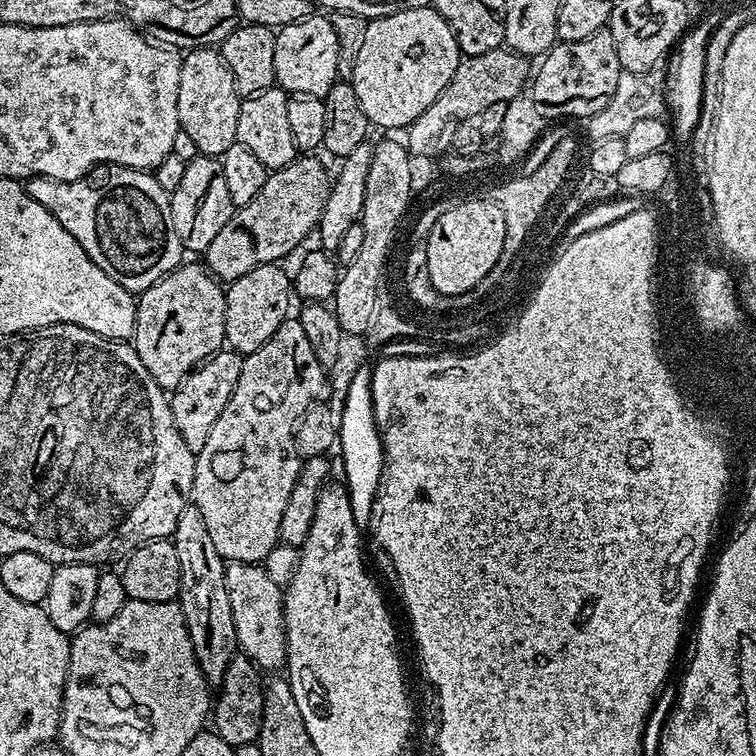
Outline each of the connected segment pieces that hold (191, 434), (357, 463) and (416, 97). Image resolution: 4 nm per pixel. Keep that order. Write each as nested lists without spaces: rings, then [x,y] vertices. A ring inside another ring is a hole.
[[[221,350],[215,356],[208,357],[171,393],[174,426],[178,426],[182,442],[186,442],[192,452],[198,453],[202,446],[206,446],[206,438],[210,438],[210,430],[214,427],[214,422],[218,422],[218,414],[222,414],[222,410],[226,410],[226,402],[230,402],[230,394],[238,382],[238,374],[242,374],[243,361],[241,353]]]
[[[365,364],[358,368],[350,382],[348,396],[343,405],[341,432],[338,441],[339,451],[342,450],[344,464],[344,483],[350,494],[350,506],[354,520],[361,528],[371,523],[373,506],[376,503],[377,486],[380,484],[384,469],[383,440],[380,438],[376,424],[376,413],[373,410],[371,365]]]
[[[435,7],[411,8],[398,14],[378,16],[367,21],[364,37],[360,40],[360,49],[356,52],[356,61],[352,64],[350,83],[358,96],[362,110],[365,111],[369,125],[380,128],[407,129],[409,125],[423,114],[440,95],[455,74],[462,53],[450,26],[439,14]]]

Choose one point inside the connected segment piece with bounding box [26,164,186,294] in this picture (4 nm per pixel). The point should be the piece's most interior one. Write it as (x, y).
(147, 248)

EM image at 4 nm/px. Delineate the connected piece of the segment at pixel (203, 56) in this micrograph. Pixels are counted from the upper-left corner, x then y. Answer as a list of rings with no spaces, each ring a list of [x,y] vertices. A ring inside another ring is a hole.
[[[215,47],[194,48],[183,53],[178,78],[178,122],[181,133],[188,135],[199,155],[219,158],[236,143],[241,99],[234,78]]]

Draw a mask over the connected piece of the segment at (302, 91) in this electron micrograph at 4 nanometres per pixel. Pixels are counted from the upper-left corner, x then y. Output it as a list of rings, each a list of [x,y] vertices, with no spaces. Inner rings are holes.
[[[313,14],[304,20],[294,22],[290,26],[276,32],[274,46],[274,74],[276,84],[293,96],[318,96],[324,98],[338,80],[336,71],[340,68],[340,40],[336,37],[336,28],[324,16]]]

